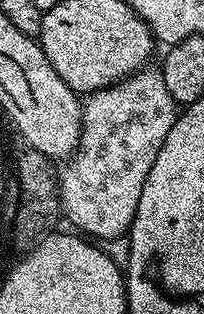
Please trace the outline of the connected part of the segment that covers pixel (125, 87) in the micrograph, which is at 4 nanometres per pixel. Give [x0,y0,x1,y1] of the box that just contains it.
[59,67,179,239]

